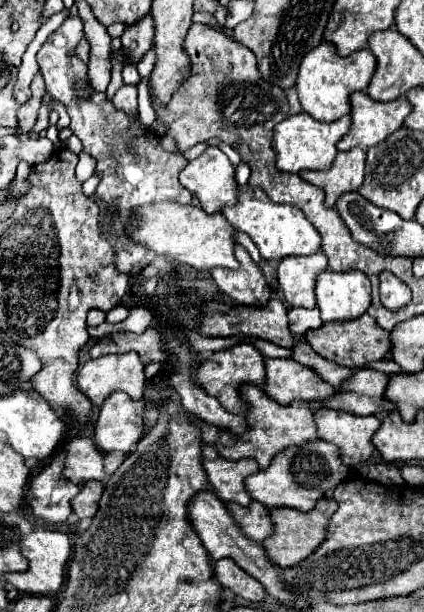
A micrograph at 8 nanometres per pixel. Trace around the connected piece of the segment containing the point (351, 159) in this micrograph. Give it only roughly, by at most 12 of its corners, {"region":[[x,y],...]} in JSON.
{"region":[[358,147],[338,153],[330,169],[298,173],[322,187],[324,205],[334,207],[346,191],[364,181],[366,153]]}

